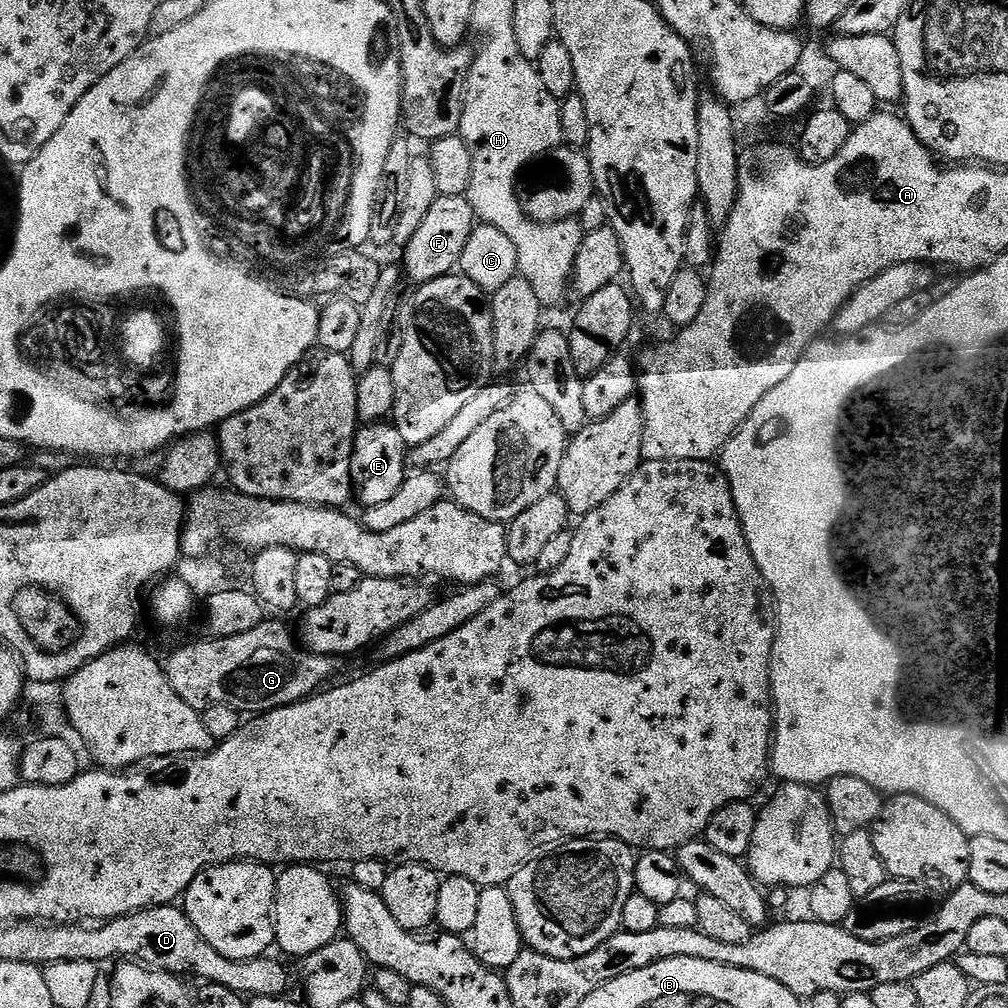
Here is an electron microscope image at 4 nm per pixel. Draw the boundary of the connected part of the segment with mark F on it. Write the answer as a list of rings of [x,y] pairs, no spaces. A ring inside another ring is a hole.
[[[440,195],[434,202],[434,206],[430,206],[426,218],[422,218],[422,226],[418,226],[418,230],[414,230],[414,238],[410,238],[410,242],[403,245],[403,275],[407,279],[409,276],[414,282],[413,285],[416,286],[428,284],[431,280],[449,275],[459,265],[462,250],[466,250],[466,242],[477,223],[467,195]]]

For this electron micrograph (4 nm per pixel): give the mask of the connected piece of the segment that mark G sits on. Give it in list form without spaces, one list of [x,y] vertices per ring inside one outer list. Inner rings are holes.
[[[268,618],[254,630],[246,634],[218,636],[208,640],[196,640],[176,648],[163,661],[162,667],[174,694],[186,702],[194,711],[203,713],[211,704],[234,706],[241,714],[263,714],[275,708],[285,708],[287,704],[297,704],[327,685],[336,672],[337,661],[330,656],[319,656],[298,643],[297,637],[283,624],[283,619]]]

